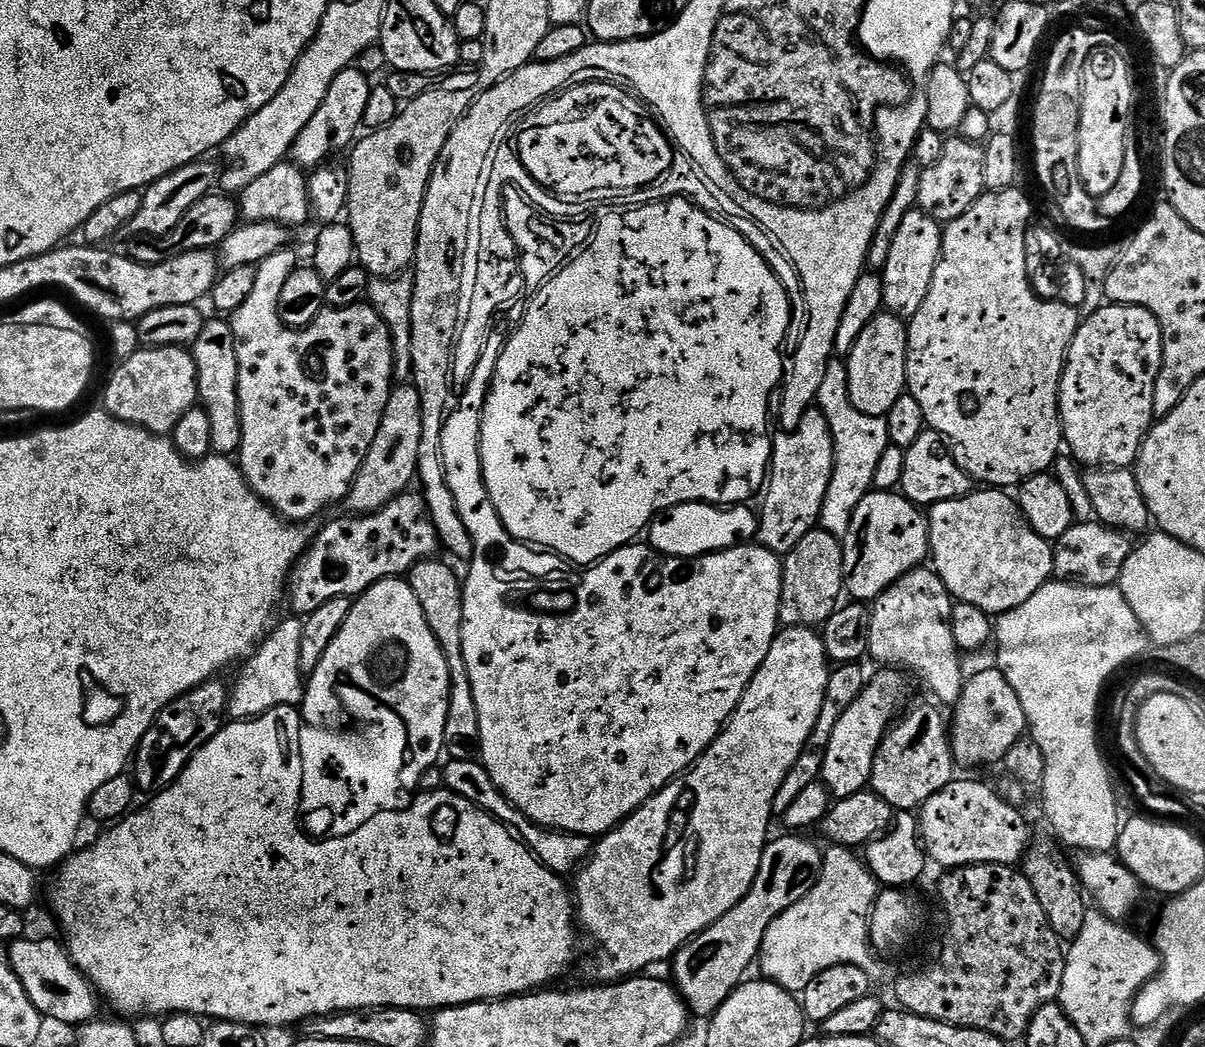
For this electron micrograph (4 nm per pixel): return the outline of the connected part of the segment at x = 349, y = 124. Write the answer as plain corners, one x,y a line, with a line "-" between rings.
356,66
344,68
338,78
330,82
330,90
326,90
322,106
318,106
314,118
306,122
306,130
298,134
290,156
301,168
311,170
318,167
325,160
340,154
344,147
347,149
357,139
356,131
361,131
366,102
370,98
370,90
374,87
373,81
368,81
358,69

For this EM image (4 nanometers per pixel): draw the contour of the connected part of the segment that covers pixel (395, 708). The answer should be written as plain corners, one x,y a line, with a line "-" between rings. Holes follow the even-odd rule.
393,578
370,586
360,596
352,600
350,614
346,622
334,634
334,642
326,646
322,662
307,677
304,695
308,698
308,712
312,708
343,709
343,717
349,729
356,729
362,724
416,724
412,728
412,744
388,744
388,732
380,732
380,744
368,744
368,740
352,740
352,744
332,744
332,756
328,756
330,786
330,804
342,816
342,828
338,836
356,836
360,824
374,818
374,814
401,807
402,800
402,762
408,762
406,748
412,750
418,758
430,758
438,762
444,751
446,718
448,717
448,695
450,694
450,670
438,646
438,638
422,614
422,605
408,584
407,579
-
344,820
352,820
350,826
344,826

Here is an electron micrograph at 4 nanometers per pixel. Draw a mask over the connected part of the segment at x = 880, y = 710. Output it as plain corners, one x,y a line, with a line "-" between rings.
880,670
873,680
871,677
865,683
846,714
838,718
838,726
834,726
834,734
830,734
830,742
824,748
824,761
820,771
820,780
836,800
850,798
850,794
863,792
871,785
878,746
909,703
907,679
909,677
903,671

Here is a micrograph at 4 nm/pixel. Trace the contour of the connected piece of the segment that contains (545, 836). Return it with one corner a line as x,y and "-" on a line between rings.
448,760
443,765
444,788
449,792
458,794
462,798
469,800
474,807
480,808
483,812
489,812
500,824
512,831
512,835
522,841
526,847
552,872
557,874
571,873
579,869
584,861
592,855
594,847
593,837
574,834
573,832
558,832
555,828
541,828
539,824
533,824
522,810
518,810
506,799
494,786
490,774
485,770
483,764
476,760

